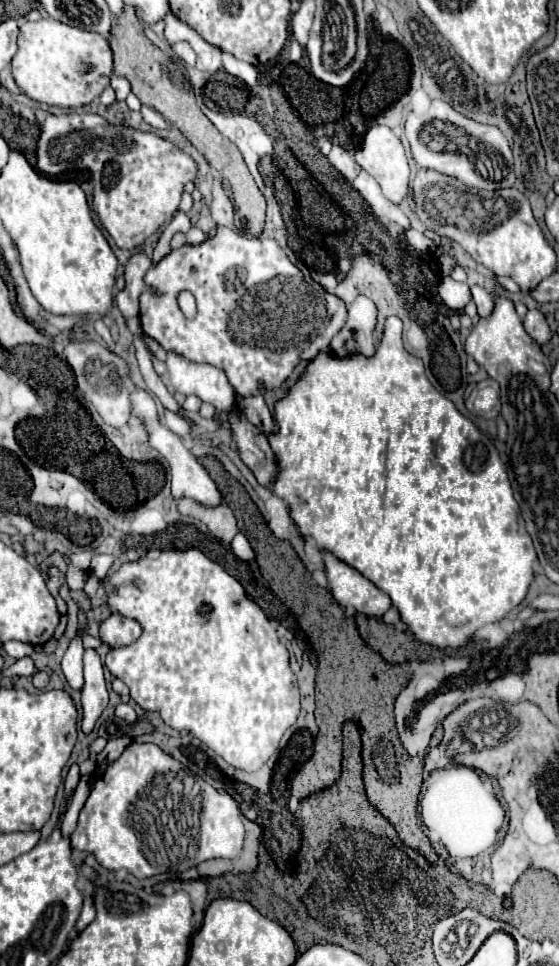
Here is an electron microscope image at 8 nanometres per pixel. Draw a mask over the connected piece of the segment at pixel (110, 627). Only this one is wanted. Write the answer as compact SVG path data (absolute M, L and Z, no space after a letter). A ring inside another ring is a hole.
M117 613L109 615L99 627L101 641L105 645L109 645L111 649L131 645L139 635L141 635L141 625L137 621L133 621L133 619L121 617Z

